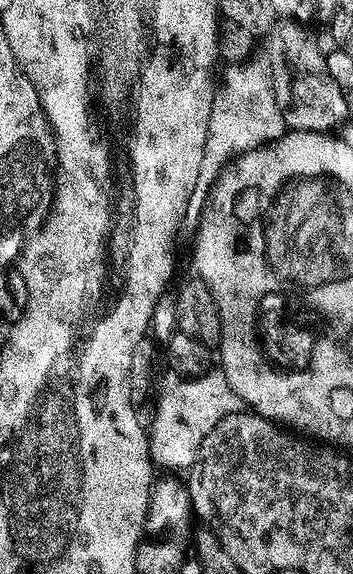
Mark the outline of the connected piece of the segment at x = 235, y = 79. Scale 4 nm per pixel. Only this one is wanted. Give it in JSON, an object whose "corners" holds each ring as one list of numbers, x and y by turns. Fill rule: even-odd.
{"corners":[[243,61,228,66,226,70,223,84,220,82,215,92,209,117,209,133,205,137,205,153,201,157,201,173,197,173,197,185,193,185,193,197,189,197,187,206,185,223,191,229,199,226,199,218,207,204,207,194,215,184,215,178,223,172,231,159,252,147,278,139,285,131,283,111,275,100,268,68,263,63,255,63,250,67,247,61]]}

